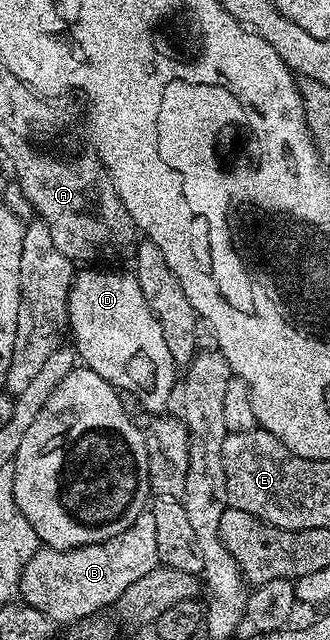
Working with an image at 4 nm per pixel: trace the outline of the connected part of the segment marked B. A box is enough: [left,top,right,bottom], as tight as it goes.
[19,513,158,624]

